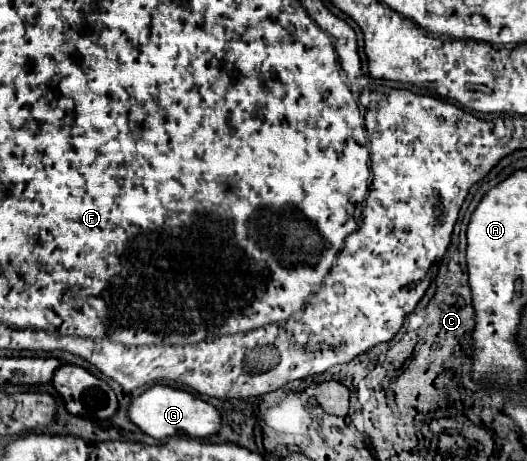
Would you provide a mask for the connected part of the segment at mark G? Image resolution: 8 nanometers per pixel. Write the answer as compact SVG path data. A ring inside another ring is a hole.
M154 385L146 389L140 397L136 397L128 409L128 417L134 425L138 425L146 435L162 441L168 437L192 437L192 439L204 439L220 431L222 417L216 407L210 403L166 385Z

